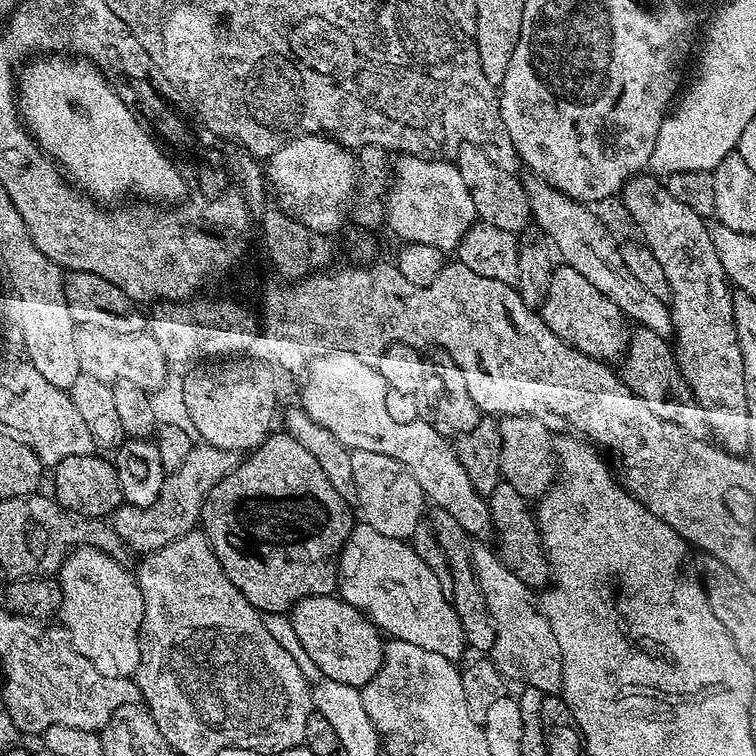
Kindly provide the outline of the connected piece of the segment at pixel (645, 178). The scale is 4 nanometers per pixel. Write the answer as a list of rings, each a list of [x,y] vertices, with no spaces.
[[[641,174],[632,177],[624,186],[622,199],[625,210],[640,227],[639,235],[643,243],[647,244],[654,258],[658,258],[658,266],[662,266],[666,282],[670,282],[672,295],[670,311],[676,361],[680,364],[680,373],[684,375],[684,380],[690,386],[694,398],[706,414],[711,439],[725,452],[730,452],[734,456],[744,456],[750,442],[749,409],[744,377],[746,365],[739,346],[738,330],[735,328],[733,289],[718,258],[718,250],[714,250],[712,229],[706,223],[705,217],[694,214],[694,210],[690,210],[686,202],[678,202],[678,198],[674,198],[674,194],[670,194],[667,186],[655,175]]]

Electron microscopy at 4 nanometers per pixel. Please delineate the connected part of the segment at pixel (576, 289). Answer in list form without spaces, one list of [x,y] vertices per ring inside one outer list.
[[[567,266],[553,267],[550,286],[538,315],[544,319],[546,326],[550,326],[550,330],[554,330],[554,334],[558,334],[558,338],[562,338],[562,342],[590,358],[613,362],[625,355],[630,335],[629,321],[606,294],[578,274],[577,270]]]

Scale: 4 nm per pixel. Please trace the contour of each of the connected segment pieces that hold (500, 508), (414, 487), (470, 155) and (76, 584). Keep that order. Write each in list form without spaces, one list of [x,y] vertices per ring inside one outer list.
[[[501,482],[492,491],[492,495],[487,497],[487,502],[492,519],[492,532],[500,543],[500,548],[498,547],[500,560],[511,572],[518,574],[518,578],[522,578],[522,582],[526,582],[529,588],[543,589],[549,583],[550,569],[544,547],[540,545],[540,531],[536,529],[536,518],[529,501],[522,494],[518,494],[514,486]]]
[[[361,448],[351,453],[350,470],[356,487],[355,503],[360,504],[363,523],[374,526],[374,530],[386,534],[386,538],[408,540],[412,537],[426,516],[426,497],[422,486],[418,486],[418,478],[414,478],[402,462],[394,462],[394,458],[386,458],[386,454],[374,454],[374,450]]]
[[[463,144],[457,150],[454,163],[466,182],[466,190],[470,190],[470,198],[474,198],[474,210],[483,223],[498,226],[498,230],[506,230],[519,234],[529,227],[532,220],[530,202],[524,181],[519,175],[502,170],[485,149],[476,144]]]
[[[73,548],[64,559],[58,573],[60,586],[59,619],[62,626],[70,634],[72,647],[82,654],[106,678],[135,677],[136,667],[140,665],[140,627],[144,621],[144,603],[142,590],[136,584],[136,577],[131,571],[124,569],[119,560],[110,558],[97,548]]]

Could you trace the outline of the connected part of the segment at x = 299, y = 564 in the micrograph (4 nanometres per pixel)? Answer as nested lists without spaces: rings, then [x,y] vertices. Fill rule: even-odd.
[[[276,430],[255,449],[249,451],[241,459],[240,465],[230,474],[226,474],[226,478],[222,478],[222,482],[218,482],[214,486],[214,490],[210,490],[202,513],[202,531],[208,537],[210,546],[218,558],[226,578],[230,578],[230,582],[234,582],[234,586],[244,595],[246,602],[250,602],[250,606],[254,606],[261,614],[265,612],[287,613],[292,605],[302,598],[331,596],[337,591],[340,552],[344,549],[348,535],[351,534],[354,527],[352,512],[348,508],[351,508],[349,501],[344,500],[342,494],[338,494],[338,490],[334,490],[334,486],[330,486],[330,478],[326,478],[326,473],[322,470],[322,466],[318,466],[314,454],[310,454],[310,450],[305,450],[293,436],[288,435],[287,431]]]

